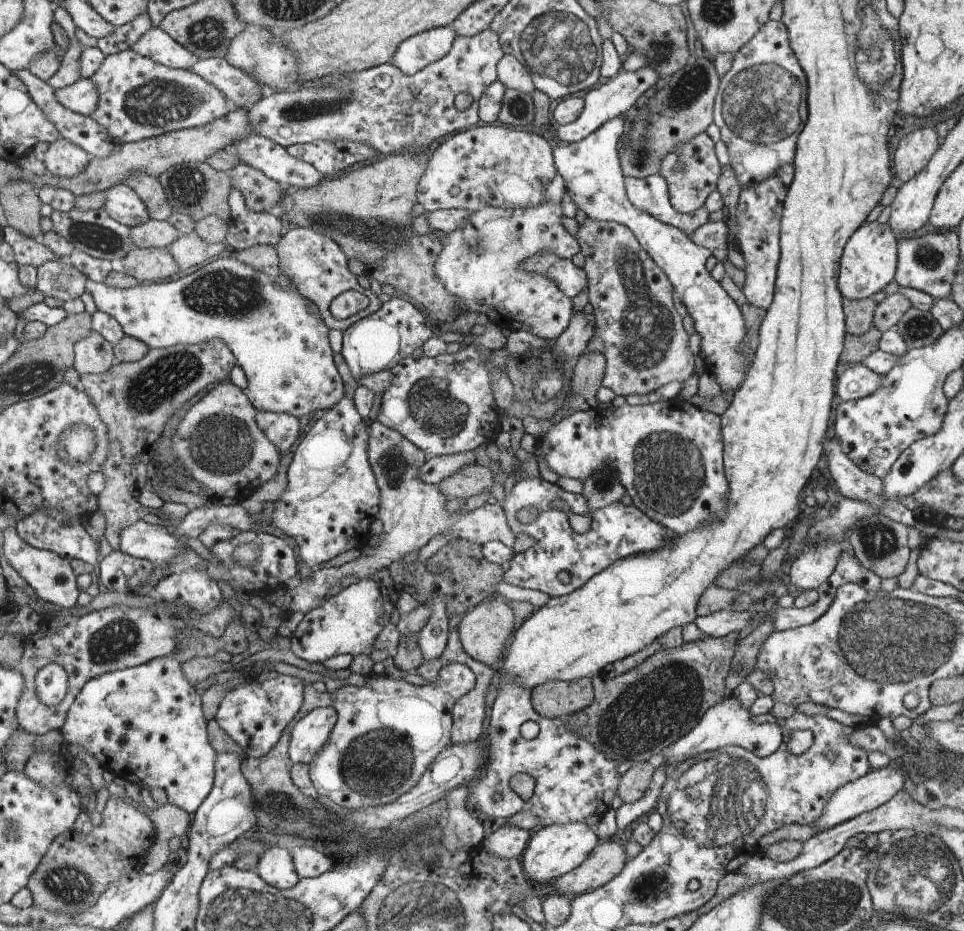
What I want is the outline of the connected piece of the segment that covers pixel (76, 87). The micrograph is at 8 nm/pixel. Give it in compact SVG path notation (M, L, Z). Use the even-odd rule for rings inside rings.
M81 78L55 93L62 106L87 117L90 117L98 106L99 89L92 79Z

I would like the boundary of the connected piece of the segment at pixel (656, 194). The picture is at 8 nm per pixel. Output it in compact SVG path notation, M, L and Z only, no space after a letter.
M660 174L643 179L626 177L626 191L627 197L640 210L683 230L688 235L709 222L709 212L703 206L694 213L677 211L671 202L667 179Z

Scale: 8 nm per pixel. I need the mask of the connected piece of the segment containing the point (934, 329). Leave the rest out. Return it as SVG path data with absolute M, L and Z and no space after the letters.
M912 306L893 329L904 339L909 350L933 345L944 332L930 311L921 311Z

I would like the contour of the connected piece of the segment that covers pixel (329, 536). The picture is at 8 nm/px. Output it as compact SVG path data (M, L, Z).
M345 395L338 405L326 410L326 414L314 422L314 426L312 426L310 432L306 434L306 437L300 442L294 452L294 456L287 471L288 484L283 494L279 497L279 500L275 502L274 511L270 516L270 520L271 526L277 528L282 535L290 536L290 538L296 540L300 549L301 562L306 563L310 568L322 564L322 562L328 562L328 560L336 558L338 554L342 554L342 552L346 552L347 550L350 550L350 548L363 548L364 544L368 542L368 536L370 536L370 532L368 532L368 530L370 530L370 524L377 519L376 514L378 514L378 502L381 502L381 490L379 489L376 474L374 473L369 460L368 448L370 435L368 434L368 430L366 430L367 424L368 420L365 420L363 415L357 410L354 398L353 400L350 400L350 398L347 398Z

